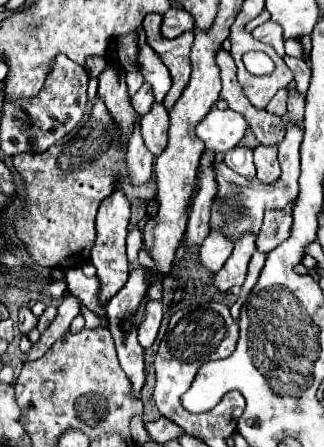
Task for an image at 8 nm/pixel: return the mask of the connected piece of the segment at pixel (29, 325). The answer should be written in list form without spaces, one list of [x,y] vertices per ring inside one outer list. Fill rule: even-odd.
[[[23,306],[23,308],[19,310],[19,332],[21,332],[23,336],[29,336],[29,332],[35,330],[35,326],[37,326],[37,318],[31,314],[29,306]]]

